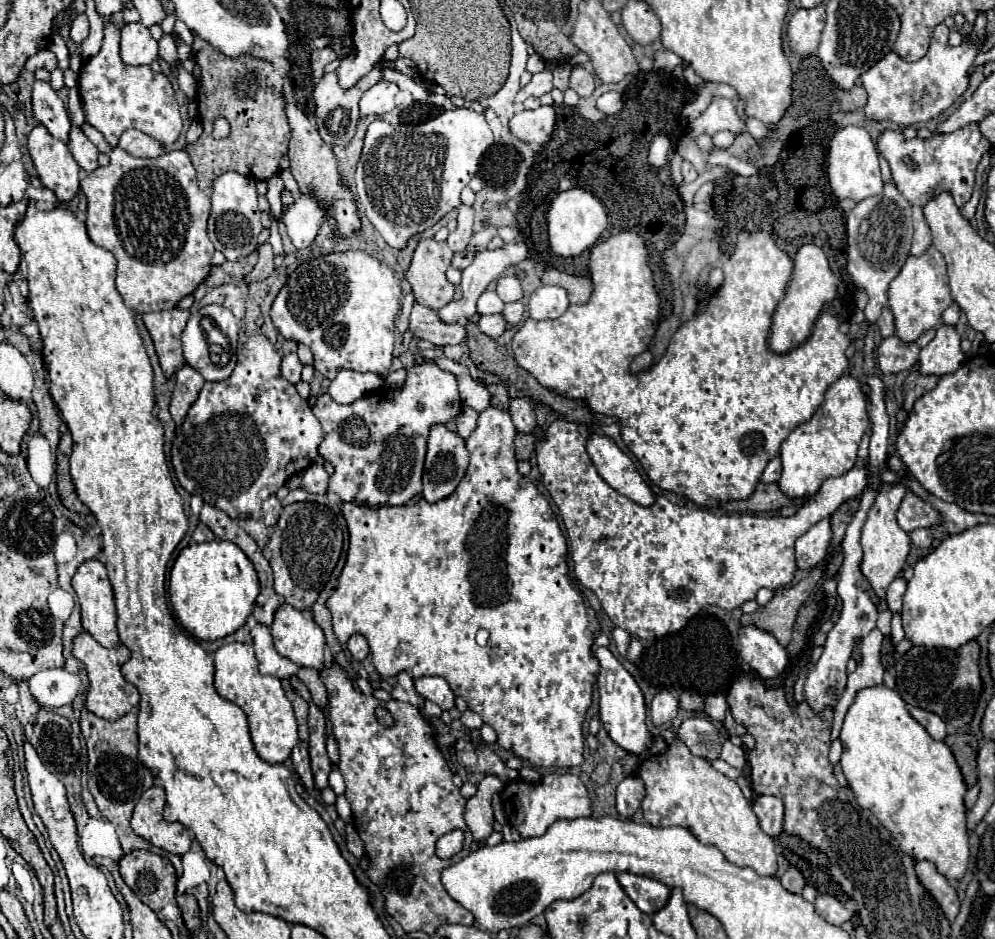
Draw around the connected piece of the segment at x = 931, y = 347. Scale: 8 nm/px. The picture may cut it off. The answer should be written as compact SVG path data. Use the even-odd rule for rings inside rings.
M940 323L936 337L920 351L920 373L924 375L948 375L954 373L964 361L960 349L960 335L956 327Z

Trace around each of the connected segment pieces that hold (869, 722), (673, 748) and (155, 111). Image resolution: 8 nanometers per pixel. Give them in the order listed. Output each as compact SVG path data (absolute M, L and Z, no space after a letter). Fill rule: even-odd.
M884 685L858 693L846 713L840 741L844 745L840 765L858 805L878 817L904 853L916 861L932 861L946 879L960 881L970 859L964 807L968 787L950 747L934 741L912 719L902 697Z
M676 729L662 733L668 741L668 753L644 759L636 771L646 783L646 797L642 801L644 819L654 827L684 827L698 841L718 847L730 863L750 867L762 877L774 877L778 871L774 839L760 829L758 817L736 781L718 773L708 759L688 753L688 749L676 741L674 733Z
M104 23L104 41L98 55L88 57L80 69L78 91L84 105L86 121L96 127L110 147L118 147L118 139L126 129L138 129L164 145L172 145L182 131L182 117L164 73L154 73L148 65L132 67L120 59L120 29Z

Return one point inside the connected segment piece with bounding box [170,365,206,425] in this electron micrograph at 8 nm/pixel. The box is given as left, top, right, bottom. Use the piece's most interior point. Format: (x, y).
(189, 382)

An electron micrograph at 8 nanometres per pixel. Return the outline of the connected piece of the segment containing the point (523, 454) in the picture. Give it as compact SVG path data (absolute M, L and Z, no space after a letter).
M516 433L516 459L528 461L530 453L534 451L534 435L532 433Z

